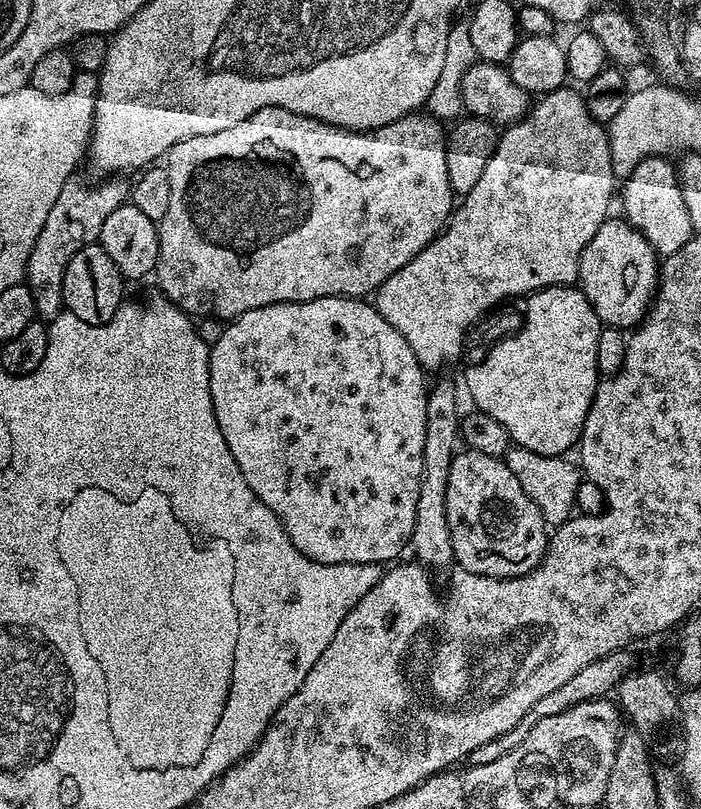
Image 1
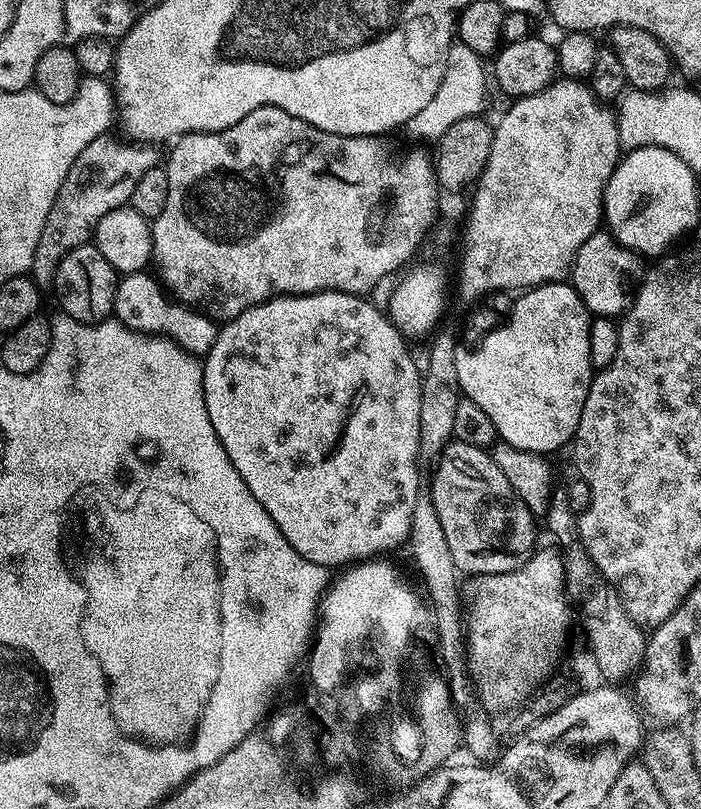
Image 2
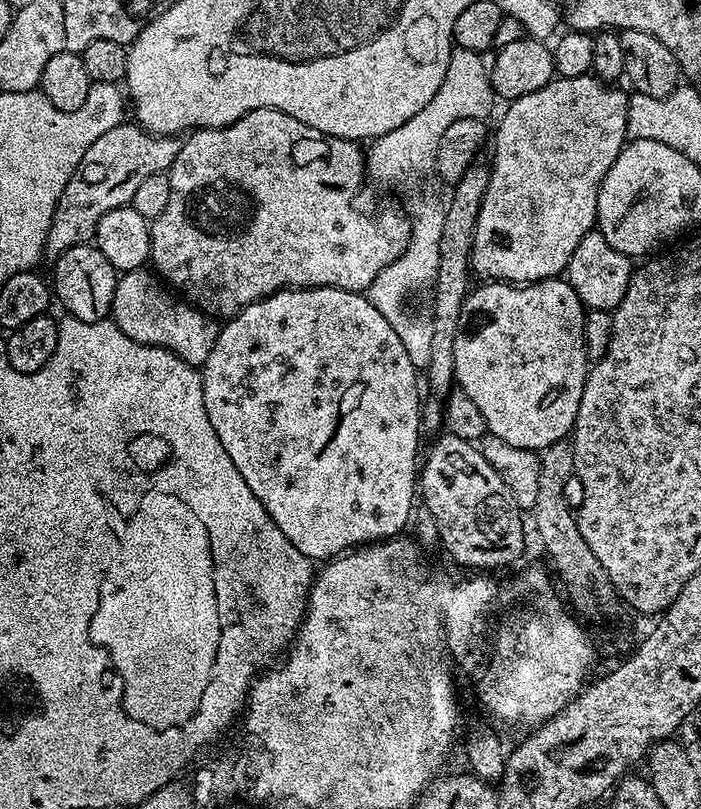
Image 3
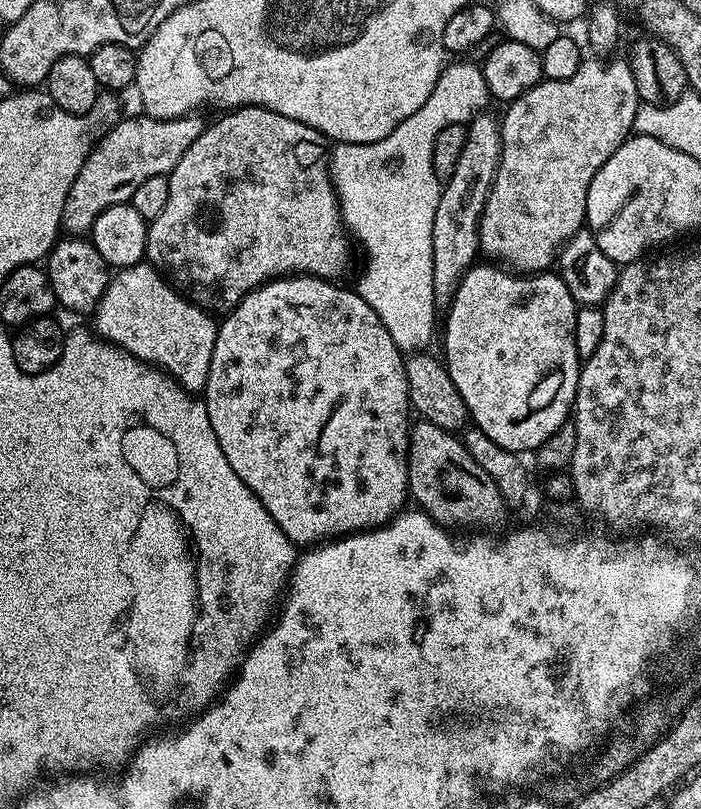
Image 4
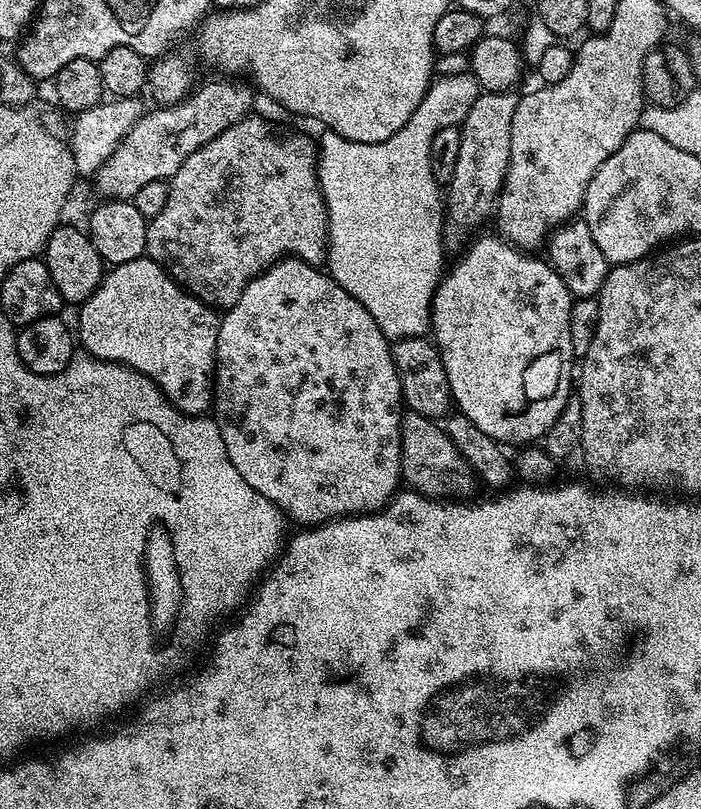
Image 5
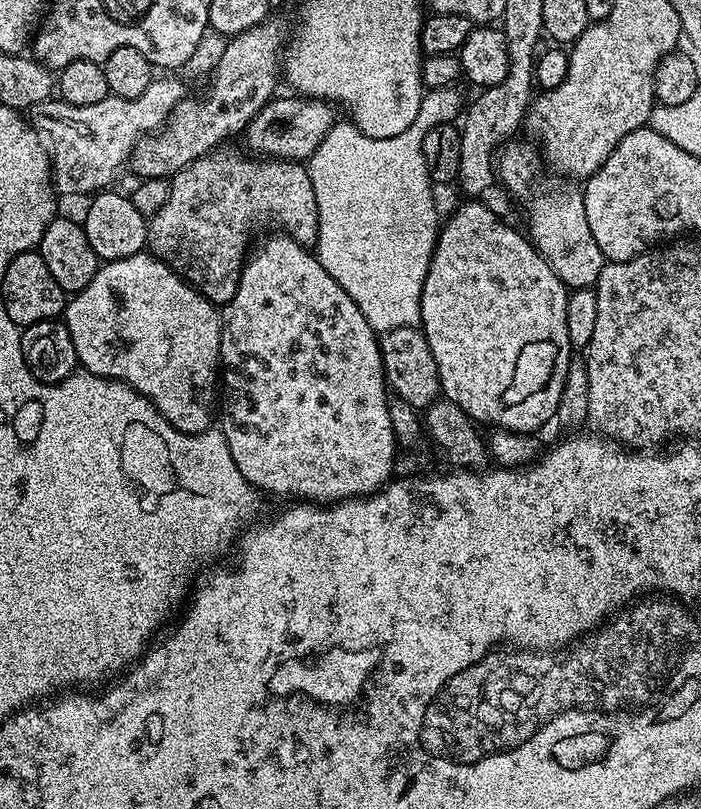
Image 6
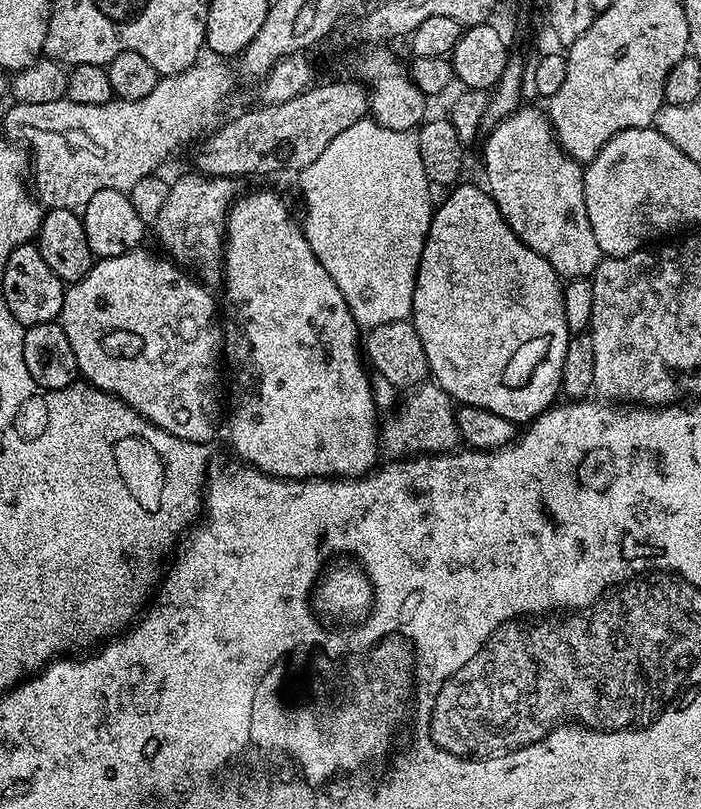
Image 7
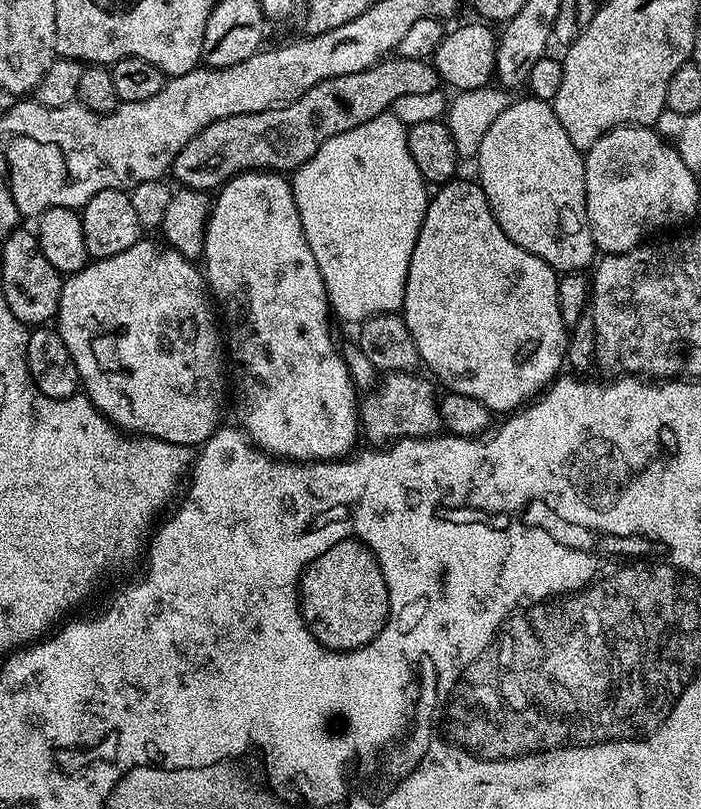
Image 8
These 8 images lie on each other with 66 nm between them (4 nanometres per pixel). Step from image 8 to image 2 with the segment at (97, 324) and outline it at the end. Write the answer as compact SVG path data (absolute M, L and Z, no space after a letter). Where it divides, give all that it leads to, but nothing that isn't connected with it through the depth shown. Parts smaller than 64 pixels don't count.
M147 271L129 272L117 283L115 319L136 332L166 335L197 358L207 356L216 341L217 321L194 308L173 302L166 295L161 281L155 275L148 275Z

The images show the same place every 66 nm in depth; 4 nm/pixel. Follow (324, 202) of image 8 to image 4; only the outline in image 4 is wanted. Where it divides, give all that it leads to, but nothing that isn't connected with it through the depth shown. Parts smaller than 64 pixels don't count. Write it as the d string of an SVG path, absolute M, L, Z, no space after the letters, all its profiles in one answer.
M456 58L445 63L440 71L436 85L431 88L430 98L406 118L406 122L389 128L386 138L369 144L337 143L330 152L330 175L332 187L336 190L336 198L340 205L340 219L344 227L358 243L364 247L364 273L360 281L354 284L355 291L378 314L382 326L390 330L390 338L394 338L400 351L411 354L429 346L432 331L438 328L438 311L434 306L434 246L431 239L434 231L434 216L442 189L442 181L434 174L432 159L434 158L434 138L446 130L446 126L455 124L467 125L477 115L483 113L490 104L484 69L479 63L471 64L468 58Z

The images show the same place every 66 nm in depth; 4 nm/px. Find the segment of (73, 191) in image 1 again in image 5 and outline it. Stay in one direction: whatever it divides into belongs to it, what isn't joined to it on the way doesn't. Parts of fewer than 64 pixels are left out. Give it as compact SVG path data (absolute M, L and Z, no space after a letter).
M220 79L224 80L206 81L197 92L195 89L176 104L164 104L159 106L160 108L154 109L153 112L145 111L138 117L136 125L122 138L122 142L116 147L114 154L110 154L110 158L106 158L106 162L96 172L94 183L96 183L97 190L101 192L101 197L131 201L132 196L138 194L139 188L146 186L146 182L171 180L173 174L178 170L178 166L182 166L182 162L186 162L186 158L190 158L190 154L194 154L194 150L206 146L206 142L210 142L210 138L218 138L218 134L222 134L222 130L226 130L234 122L249 115L253 111L253 89L247 83L245 83L246 85L231 84L228 81L231 79Z

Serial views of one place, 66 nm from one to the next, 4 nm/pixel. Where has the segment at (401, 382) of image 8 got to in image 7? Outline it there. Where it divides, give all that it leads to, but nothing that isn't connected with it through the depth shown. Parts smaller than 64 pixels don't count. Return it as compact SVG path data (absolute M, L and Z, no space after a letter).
M425 382L420 387L411 389L405 396L399 407L387 417L389 420L385 424L383 421L378 428L378 444L383 455L384 452L388 455L389 461L405 459L409 454L443 456L461 447L456 421L457 405L446 394L446 390L442 390L434 382Z

